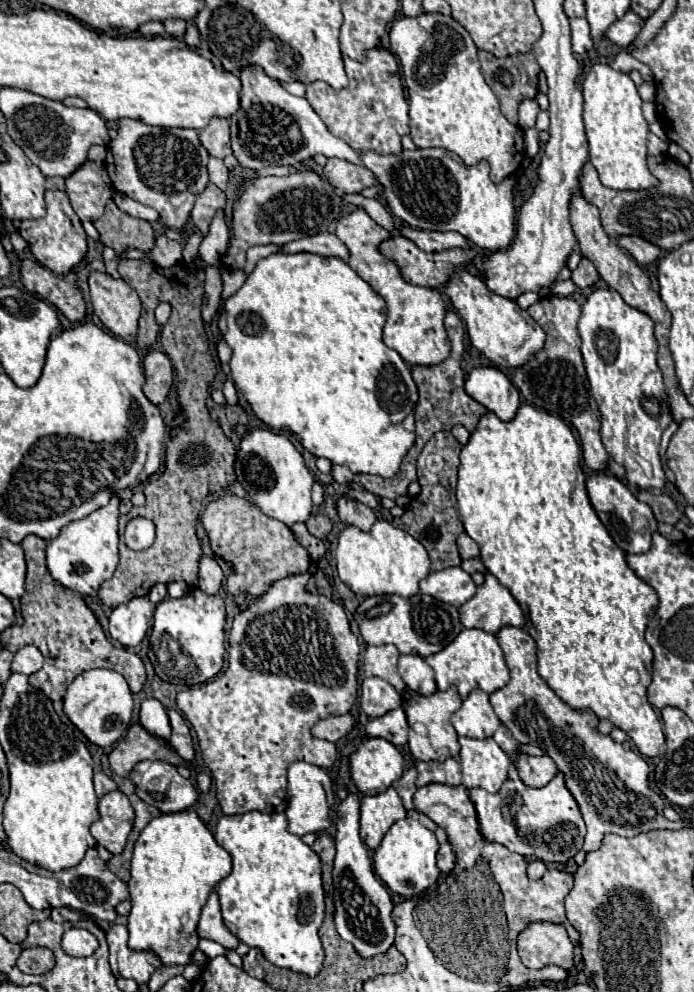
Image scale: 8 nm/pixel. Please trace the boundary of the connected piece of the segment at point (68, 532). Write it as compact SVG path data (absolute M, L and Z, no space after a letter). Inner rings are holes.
M114 494L108 506L94 510L82 520L72 520L54 540L48 542L46 562L56 582L84 596L96 596L100 584L114 574L118 566L118 504L120 498Z

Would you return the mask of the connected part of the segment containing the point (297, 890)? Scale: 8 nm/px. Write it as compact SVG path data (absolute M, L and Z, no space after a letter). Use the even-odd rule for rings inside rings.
M254 810L238 816L222 816L216 828L216 842L232 856L232 872L216 888L228 930L244 944L260 948L272 964L316 976L324 960L318 938L318 928L324 920L318 854L288 832L284 812L266 814Z

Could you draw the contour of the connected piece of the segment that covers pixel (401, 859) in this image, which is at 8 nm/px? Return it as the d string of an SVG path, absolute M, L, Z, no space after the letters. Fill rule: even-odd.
M410 810L406 818L390 826L386 836L382 838L382 844L376 848L374 872L392 892L404 898L414 898L430 890L432 884L436 884L440 878L440 870L436 866L436 852L438 852L438 842L434 832L420 824L416 810Z

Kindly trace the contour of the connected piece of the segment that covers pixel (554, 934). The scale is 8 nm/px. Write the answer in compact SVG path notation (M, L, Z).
M530 922L518 934L518 954L526 968L542 968L546 964L558 964L564 970L574 966L574 946L564 926L554 922Z

